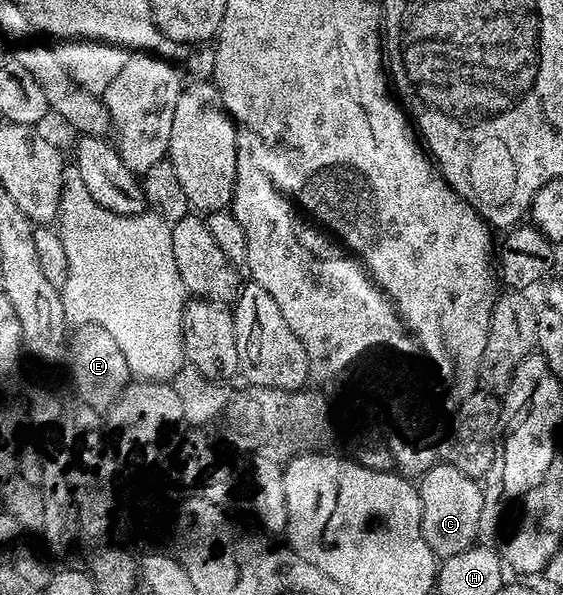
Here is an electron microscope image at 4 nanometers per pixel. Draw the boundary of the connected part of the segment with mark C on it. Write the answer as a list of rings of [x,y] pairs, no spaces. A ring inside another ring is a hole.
[[[439,461],[419,476],[420,524],[422,537],[426,537],[426,545],[437,557],[462,553],[462,549],[473,546],[477,542],[476,534],[482,531],[484,518],[484,488],[479,482],[466,473],[458,473],[454,465],[446,465]]]

